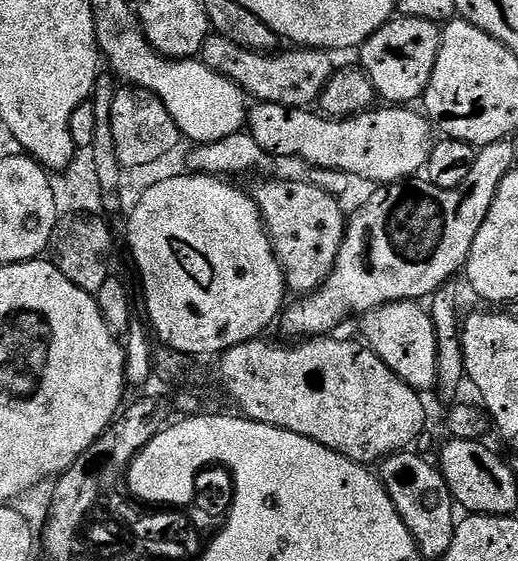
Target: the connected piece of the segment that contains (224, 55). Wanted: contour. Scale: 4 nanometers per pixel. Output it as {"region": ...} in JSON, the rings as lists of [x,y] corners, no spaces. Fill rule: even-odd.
{"region":[[[209,35],[199,59],[210,70],[233,80],[253,101],[261,104],[277,104],[287,108],[311,109],[319,101],[324,87],[332,80],[334,65],[327,51],[319,48],[293,47],[292,52],[277,51],[275,54],[246,50],[225,36]]]}

